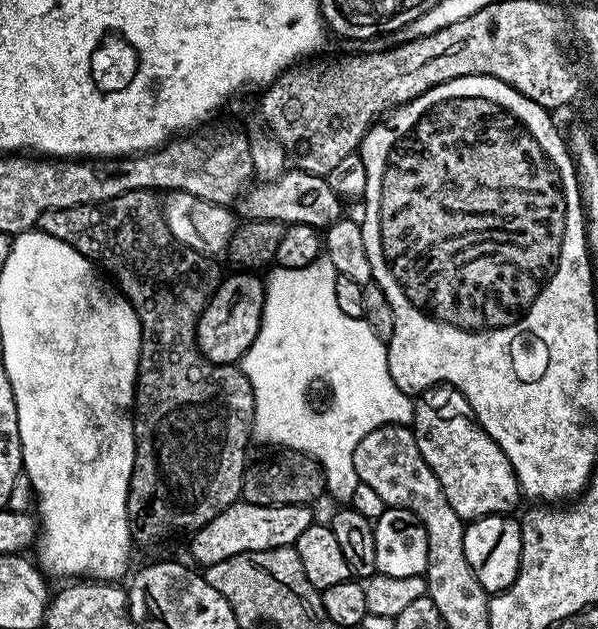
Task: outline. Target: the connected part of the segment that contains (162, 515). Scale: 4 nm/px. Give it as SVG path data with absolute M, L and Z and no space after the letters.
M128 191L102 203L45 211L37 218L36 226L51 237L59 237L59 241L71 245L76 251L83 253L88 259L92 259L102 272L108 273L121 294L129 300L141 322L141 356L137 362L137 390L135 406L131 412L133 435L137 439L135 441L135 465L129 482L129 522L132 542L134 544L142 543L145 547L153 547L156 543L163 542L165 535L171 534L172 531L192 533L199 530L203 525L207 525L207 521L219 517L219 513L223 513L223 509L227 509L232 503L241 499L241 486L247 470L245 450L248 449L249 443L251 444L253 414L255 413L255 397L251 389L251 381L242 373L240 366L232 363L210 363L208 359L203 358L200 349L197 348L197 318L209 304L209 298L213 296L217 286L221 284L223 271L213 264L216 262L210 256L201 255L198 251L185 247L173 236L171 229L167 229L163 203L156 191Z

